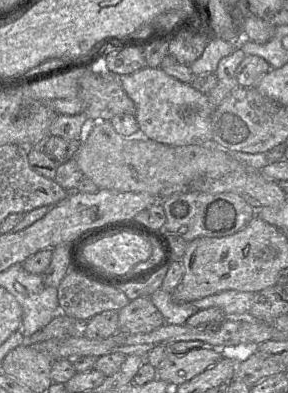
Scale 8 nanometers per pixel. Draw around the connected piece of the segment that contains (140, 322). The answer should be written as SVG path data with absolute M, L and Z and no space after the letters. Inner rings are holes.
M138 297L118 311L119 331L139 334L151 332L165 324L160 311L149 297Z

